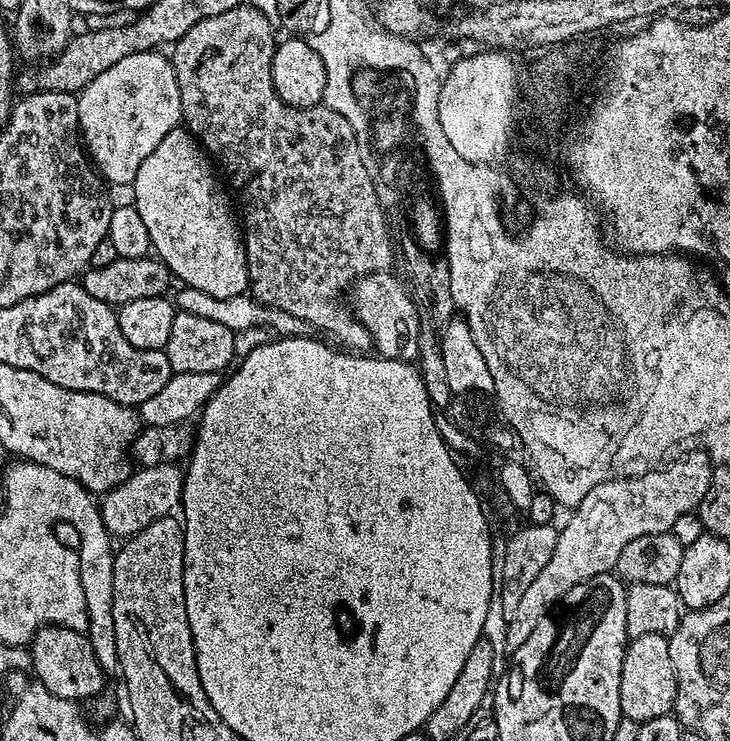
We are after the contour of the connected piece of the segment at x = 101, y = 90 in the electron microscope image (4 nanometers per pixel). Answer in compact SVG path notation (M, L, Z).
M160 50L135 52L122 62L114 62L110 70L102 70L79 92L76 101L82 143L96 171L109 185L131 185L138 166L182 120L176 71L171 59Z

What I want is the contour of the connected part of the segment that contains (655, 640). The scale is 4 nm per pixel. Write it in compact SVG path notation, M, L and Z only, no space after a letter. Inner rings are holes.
M642 634L642 638L629 640L622 658L620 715L626 720L643 722L650 718L667 716L676 707L676 679L674 662L670 662L668 637L662 634Z

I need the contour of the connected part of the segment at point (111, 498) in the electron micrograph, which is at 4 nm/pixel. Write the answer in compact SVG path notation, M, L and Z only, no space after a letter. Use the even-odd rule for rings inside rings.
M179 463L140 468L133 471L118 487L103 493L98 505L101 518L111 535L127 538L138 534L158 518L173 515L184 499L184 474L185 469Z

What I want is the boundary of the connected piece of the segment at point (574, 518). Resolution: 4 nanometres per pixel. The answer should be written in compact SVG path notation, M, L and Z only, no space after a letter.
M691 456L691 459L683 460L683 463L676 463L675 467L670 468L672 472L676 470L676 480L666 480L666 478L660 478L660 475L652 475L650 478L644 475L644 488L640 482L638 490L648 492L648 496L630 496L630 510L622 510L622 514L620 514L620 510L618 510L618 514L616 514L616 510L574 510L569 515L571 516L569 520L565 522L564 528L562 524L558 531L558 542L554 542L554 554L550 554L550 562L546 562L545 568L538 573L538 578L534 578L533 584L527 588L525 596L520 599L518 614L514 614L514 618L508 622L506 648L515 650L518 646L522 646L522 642L526 642L526 638L530 638L530 634L534 634L534 626L538 626L538 622L542 622L542 618L560 603L560 599L566 593L574 590L574 586L603 572L612 572L618 562L618 554L622 554L622 550L630 542L634 542L634 538L642 538L642 534L670 532L678 518L699 509L702 498L710 486L711 469L705 464L704 456Z

